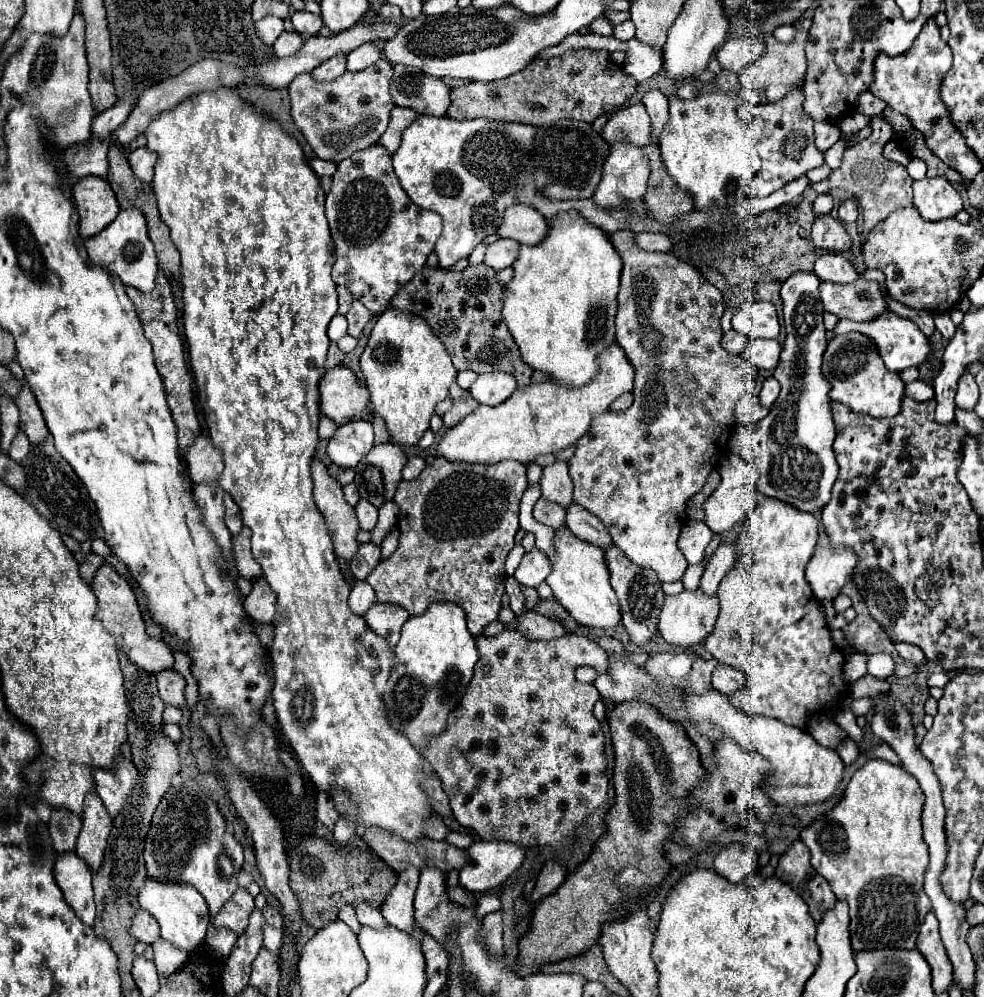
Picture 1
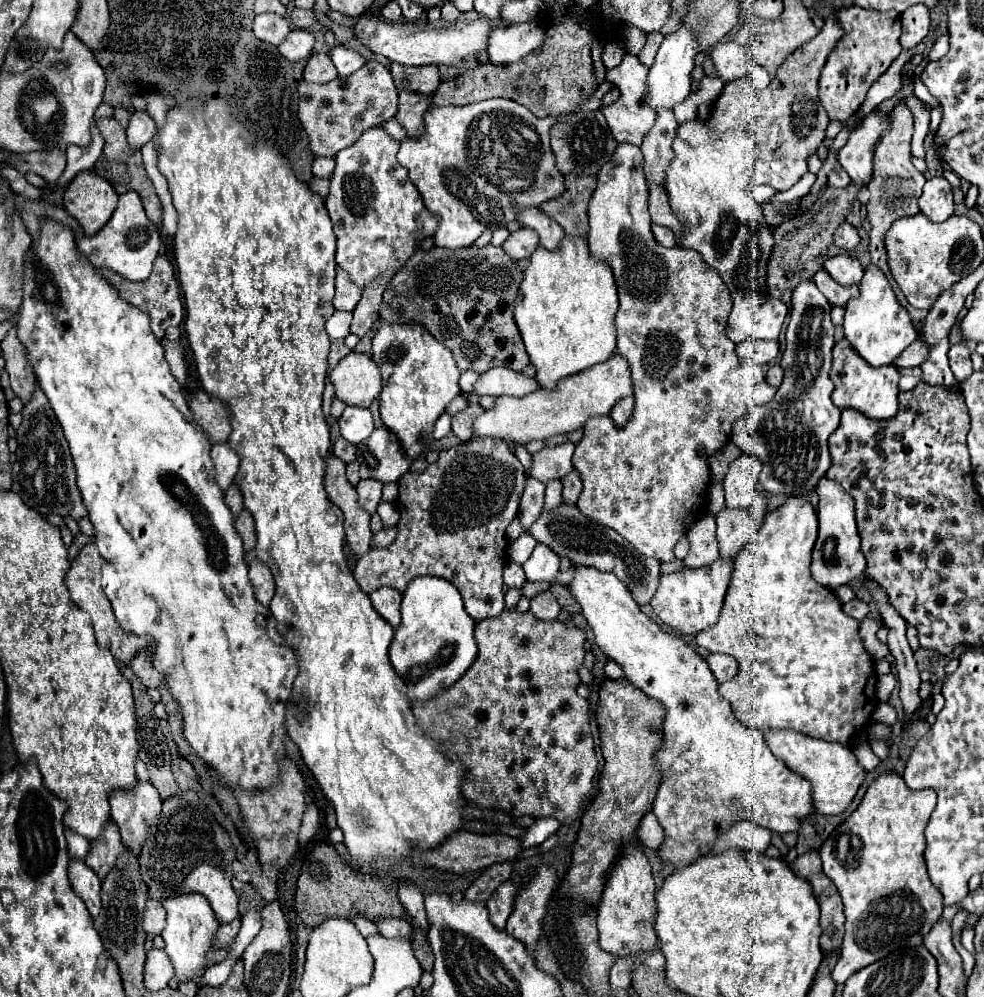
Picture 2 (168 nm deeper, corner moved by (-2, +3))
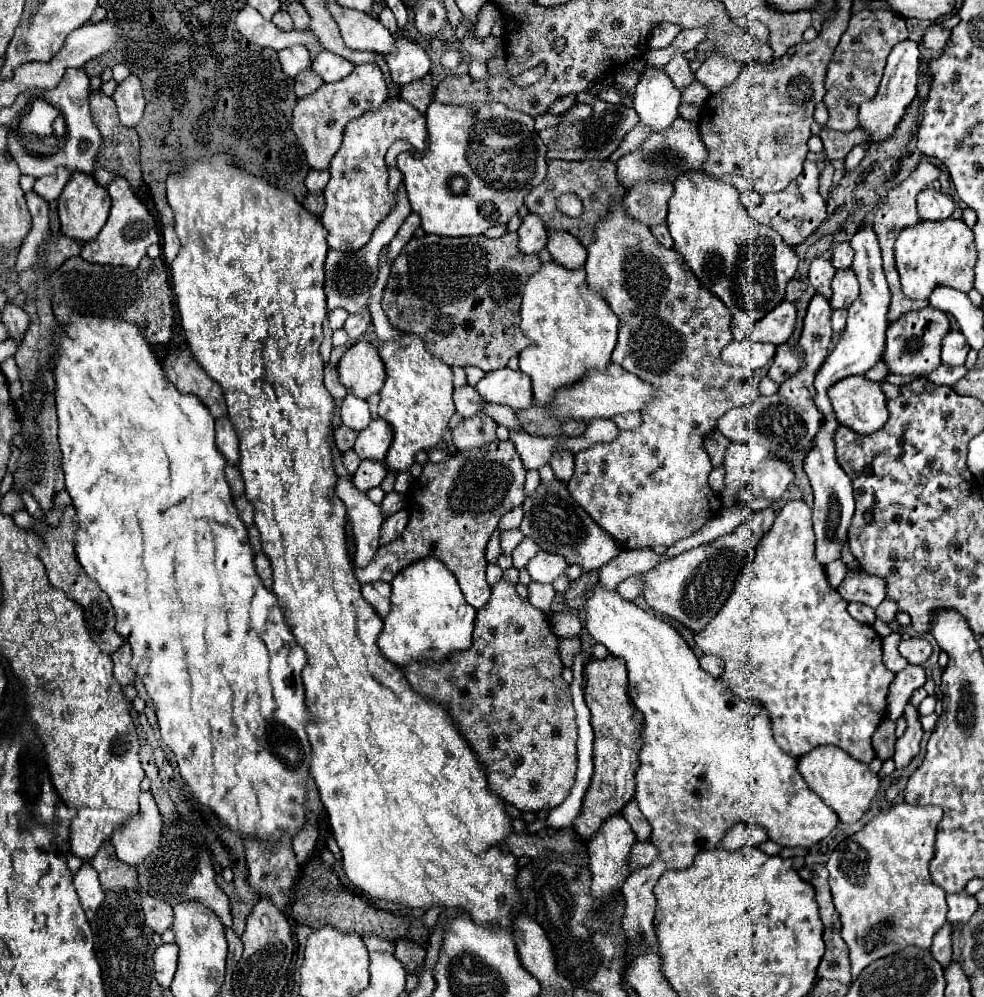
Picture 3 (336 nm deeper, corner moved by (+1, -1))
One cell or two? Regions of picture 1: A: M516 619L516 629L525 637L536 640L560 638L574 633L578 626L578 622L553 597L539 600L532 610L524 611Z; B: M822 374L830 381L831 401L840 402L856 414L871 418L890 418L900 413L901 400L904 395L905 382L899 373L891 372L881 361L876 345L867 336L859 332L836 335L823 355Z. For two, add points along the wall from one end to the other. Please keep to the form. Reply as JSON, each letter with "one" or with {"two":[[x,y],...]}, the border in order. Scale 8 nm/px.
{"A":{"two":[[533,609],[556,620],[567,632]]},"B":"one"}

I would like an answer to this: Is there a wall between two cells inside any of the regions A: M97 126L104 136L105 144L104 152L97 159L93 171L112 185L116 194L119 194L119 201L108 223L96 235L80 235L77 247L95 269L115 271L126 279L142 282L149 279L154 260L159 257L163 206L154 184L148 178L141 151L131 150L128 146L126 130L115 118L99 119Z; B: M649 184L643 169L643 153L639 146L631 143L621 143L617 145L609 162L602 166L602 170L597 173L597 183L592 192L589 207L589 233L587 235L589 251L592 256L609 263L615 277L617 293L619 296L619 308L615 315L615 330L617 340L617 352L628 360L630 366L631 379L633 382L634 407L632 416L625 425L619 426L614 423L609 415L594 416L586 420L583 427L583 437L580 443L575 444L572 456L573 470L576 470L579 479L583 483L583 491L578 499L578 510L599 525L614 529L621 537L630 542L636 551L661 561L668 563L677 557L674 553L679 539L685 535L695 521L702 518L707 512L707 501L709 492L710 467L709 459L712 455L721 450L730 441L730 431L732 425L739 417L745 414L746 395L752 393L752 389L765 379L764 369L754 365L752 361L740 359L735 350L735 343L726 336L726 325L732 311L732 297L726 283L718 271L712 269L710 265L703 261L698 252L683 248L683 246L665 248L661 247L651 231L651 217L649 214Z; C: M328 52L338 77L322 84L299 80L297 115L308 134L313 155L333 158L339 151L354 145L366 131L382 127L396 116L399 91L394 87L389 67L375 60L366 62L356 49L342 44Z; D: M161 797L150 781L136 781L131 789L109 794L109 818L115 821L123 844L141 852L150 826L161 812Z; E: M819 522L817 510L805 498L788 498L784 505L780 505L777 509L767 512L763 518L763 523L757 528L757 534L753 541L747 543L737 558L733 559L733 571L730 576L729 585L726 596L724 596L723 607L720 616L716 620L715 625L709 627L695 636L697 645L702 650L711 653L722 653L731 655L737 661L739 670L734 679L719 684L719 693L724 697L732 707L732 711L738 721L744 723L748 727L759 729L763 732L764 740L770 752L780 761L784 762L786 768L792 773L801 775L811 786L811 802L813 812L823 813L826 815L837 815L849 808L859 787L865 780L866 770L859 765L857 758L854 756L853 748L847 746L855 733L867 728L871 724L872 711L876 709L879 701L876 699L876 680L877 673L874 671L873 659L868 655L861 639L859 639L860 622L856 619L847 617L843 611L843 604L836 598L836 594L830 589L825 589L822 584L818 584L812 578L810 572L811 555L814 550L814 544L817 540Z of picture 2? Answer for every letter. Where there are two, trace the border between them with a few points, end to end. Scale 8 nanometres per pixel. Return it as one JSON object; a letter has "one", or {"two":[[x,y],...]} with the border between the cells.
{"A":{"two":[[119,195],[128,190],[133,190],[141,200],[145,215],[159,229]]},"B":"one","C":{"two":[[367,62],[354,72],[345,76],[338,76]]},"D":"one","E":{"two":[[762,731],[768,728],[798,730],[810,737],[841,742],[846,745]]}}

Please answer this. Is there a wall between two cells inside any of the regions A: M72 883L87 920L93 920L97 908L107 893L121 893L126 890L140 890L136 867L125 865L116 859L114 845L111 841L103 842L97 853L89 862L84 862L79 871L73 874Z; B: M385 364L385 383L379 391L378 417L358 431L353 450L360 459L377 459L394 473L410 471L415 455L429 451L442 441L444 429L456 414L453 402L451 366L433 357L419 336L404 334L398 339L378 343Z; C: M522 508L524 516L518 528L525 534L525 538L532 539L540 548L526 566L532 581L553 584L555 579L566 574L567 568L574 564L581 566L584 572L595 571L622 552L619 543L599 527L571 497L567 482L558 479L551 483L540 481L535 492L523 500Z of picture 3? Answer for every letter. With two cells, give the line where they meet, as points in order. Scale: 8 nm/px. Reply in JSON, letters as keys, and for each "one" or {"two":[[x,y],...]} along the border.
{"A":{"two":[[87,862],[95,869],[100,887],[106,893]]},"B":{"two":[[378,416],[389,425],[392,431],[391,442],[386,449],[384,461]]},"C":{"two":[[540,550],[560,554],[570,564]]}}

